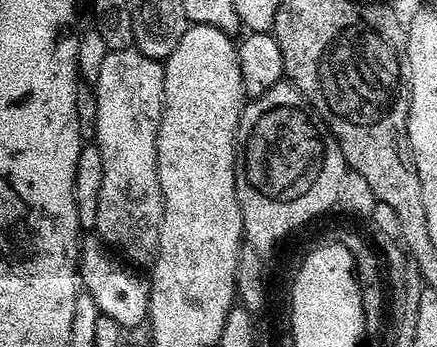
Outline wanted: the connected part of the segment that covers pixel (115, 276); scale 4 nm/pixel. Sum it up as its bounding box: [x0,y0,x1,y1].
[78,234,150,330]

